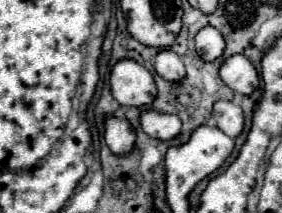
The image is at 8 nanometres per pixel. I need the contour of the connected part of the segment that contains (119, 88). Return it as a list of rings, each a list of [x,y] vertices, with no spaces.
[[[123,58],[111,68],[109,86],[121,106],[149,106],[157,94],[151,72],[131,58]]]

